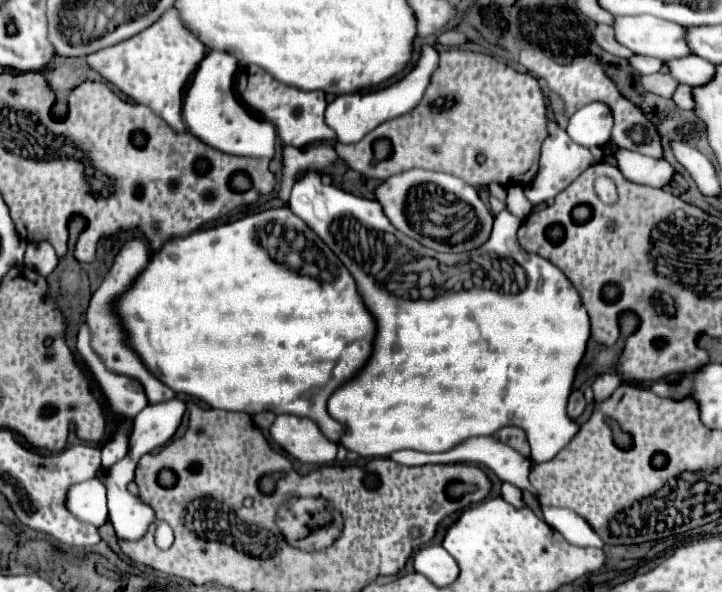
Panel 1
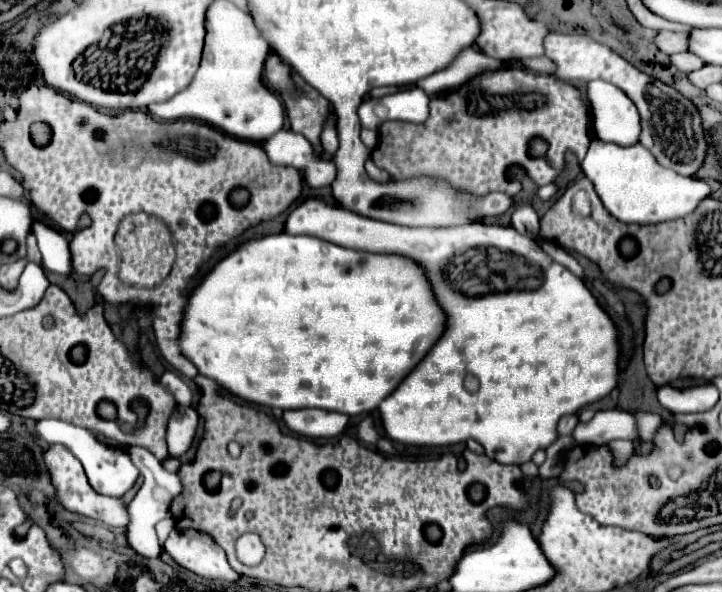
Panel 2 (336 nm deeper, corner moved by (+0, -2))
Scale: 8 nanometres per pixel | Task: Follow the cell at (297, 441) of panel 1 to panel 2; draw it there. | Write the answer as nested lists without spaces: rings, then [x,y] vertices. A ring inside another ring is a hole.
[[[300,408],[284,412],[286,426],[306,438],[336,438],[344,432],[348,416],[320,408]]]

